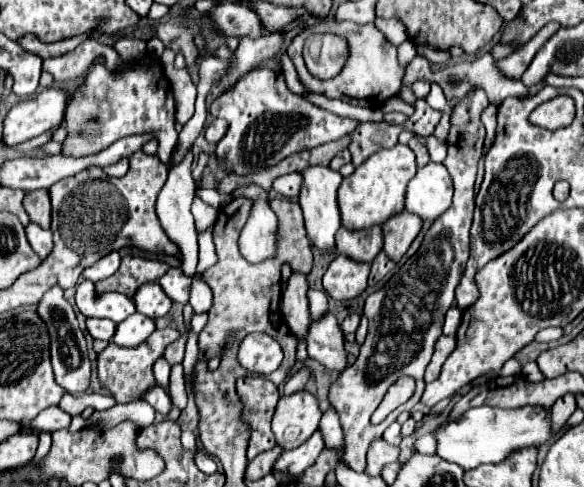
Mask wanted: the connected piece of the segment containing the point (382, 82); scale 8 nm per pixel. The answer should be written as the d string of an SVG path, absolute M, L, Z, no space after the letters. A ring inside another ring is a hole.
M325 19L325 21L319 21L315 23L313 27L307 27L303 29L295 39L293 43L289 45L287 49L287 55L291 57L297 73L299 73L299 79L313 91L313 93L321 93L325 97L331 97L331 99L337 99L341 95L347 95L351 99L367 99L367 101L373 101L377 105L385 103L389 97L393 97L399 87L401 87L401 79L403 79L403 67L397 63L397 47L393 43L387 41L387 37L375 27L375 25L357 25L357 23L351 23L351 21L343 21L343 23L335 23L333 19ZM315 33L333 33L333 35L339 35L339 37L345 37L347 43L349 43L349 55L347 55L347 61L345 61L345 67L339 75L331 77L331 79L319 79L319 77L313 77L313 75L307 75L307 67L305 67L305 61L303 61L303 43L309 35L315 35Z

